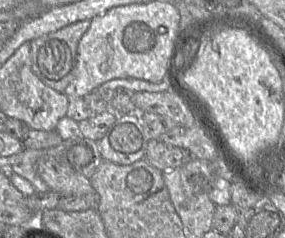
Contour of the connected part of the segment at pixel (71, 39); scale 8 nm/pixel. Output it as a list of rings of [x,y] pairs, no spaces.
[[[90,20],[67,25],[30,41],[32,70],[47,86],[64,92],[75,76],[78,44]]]

